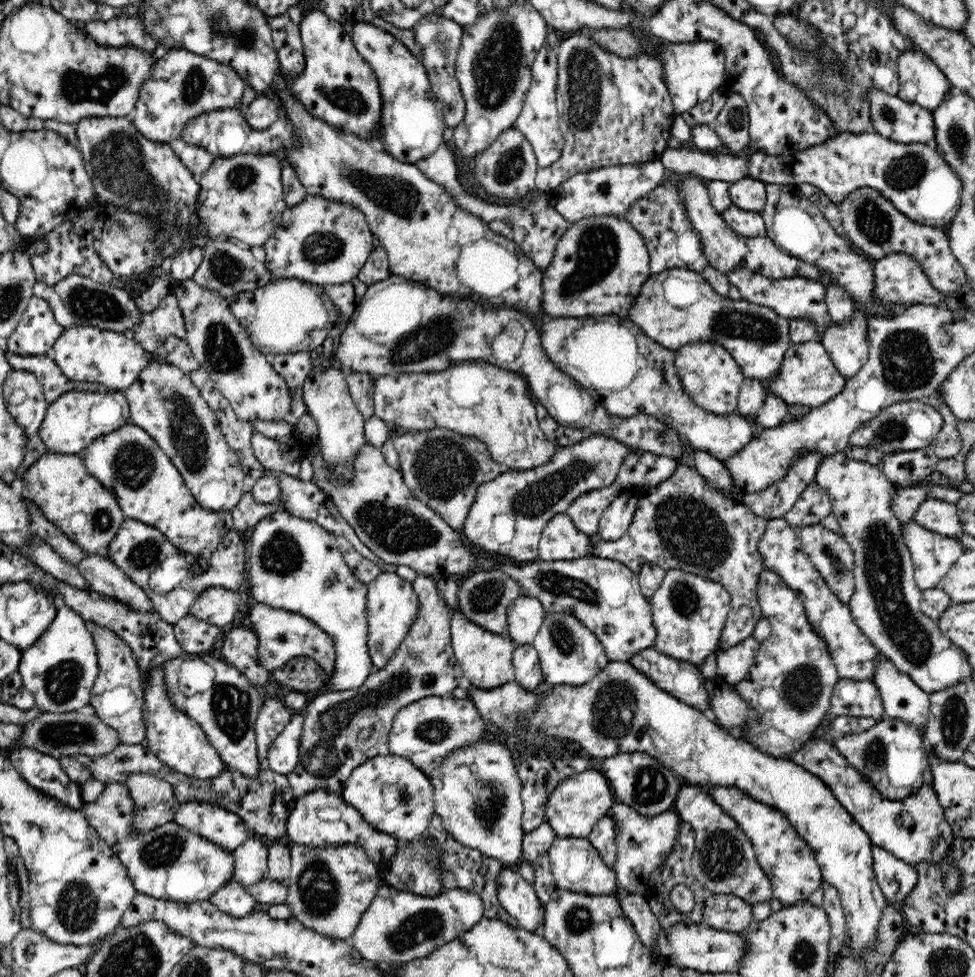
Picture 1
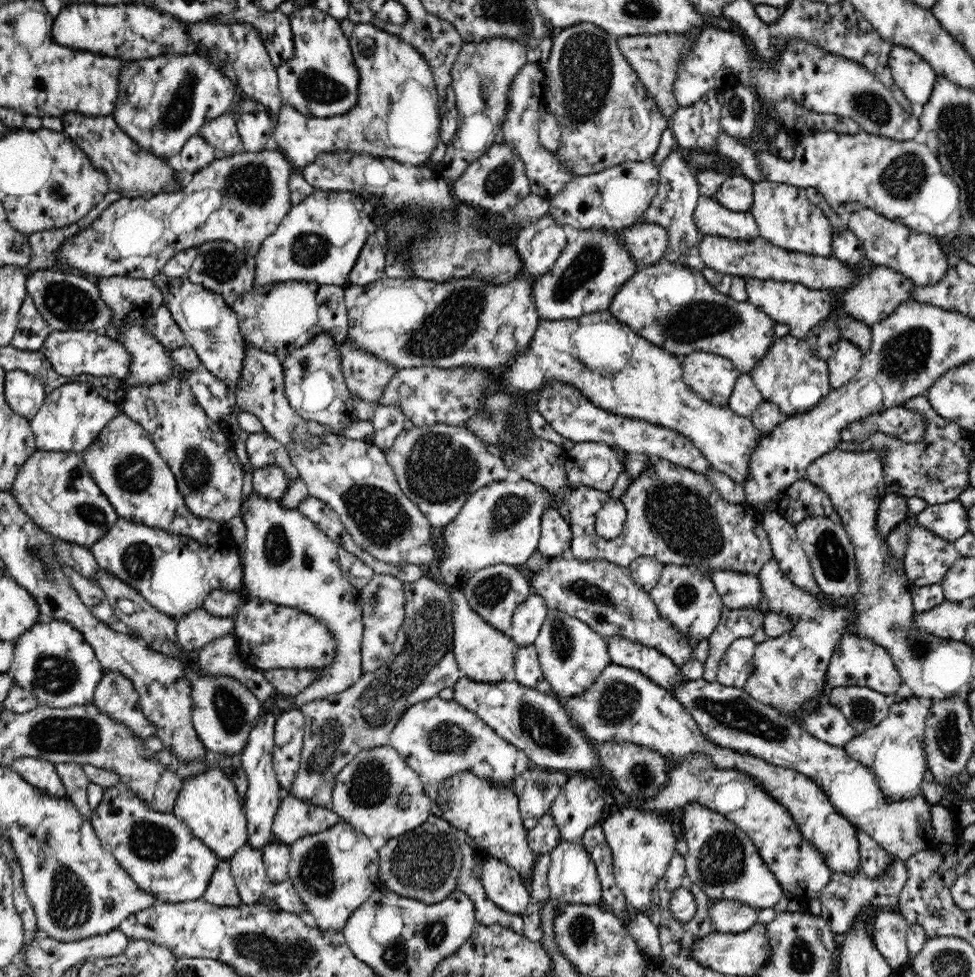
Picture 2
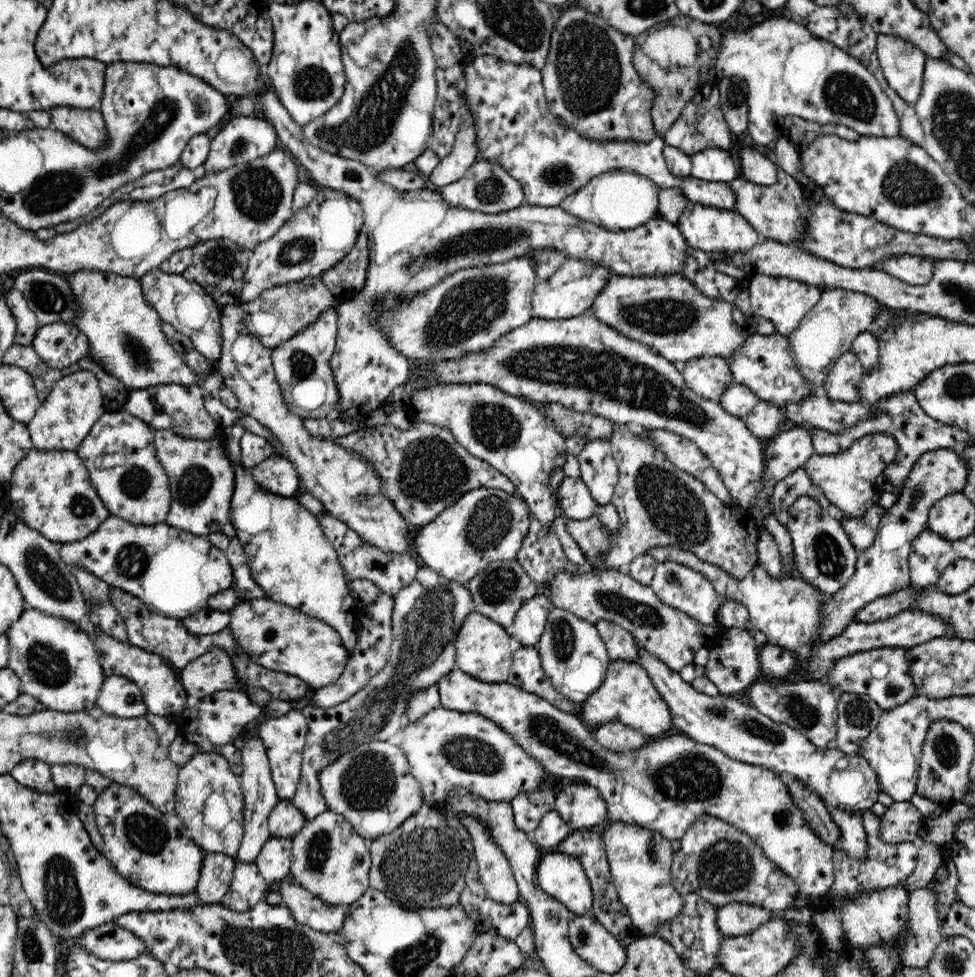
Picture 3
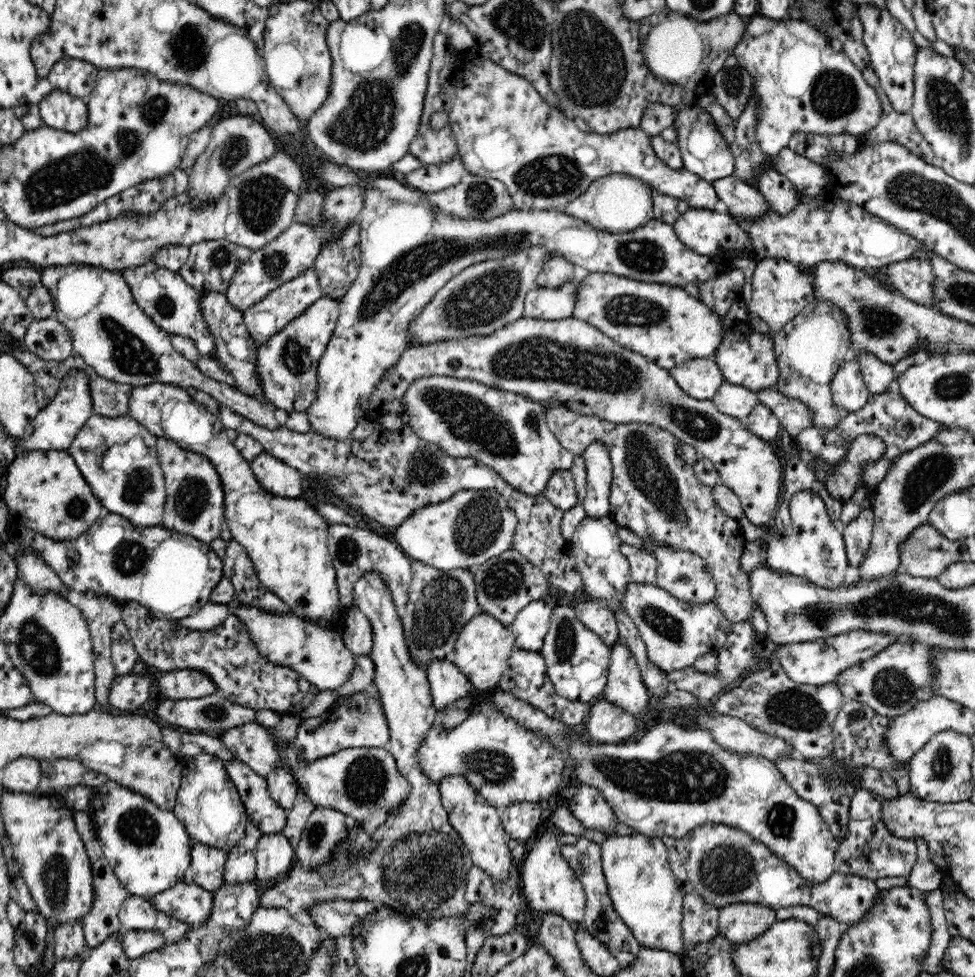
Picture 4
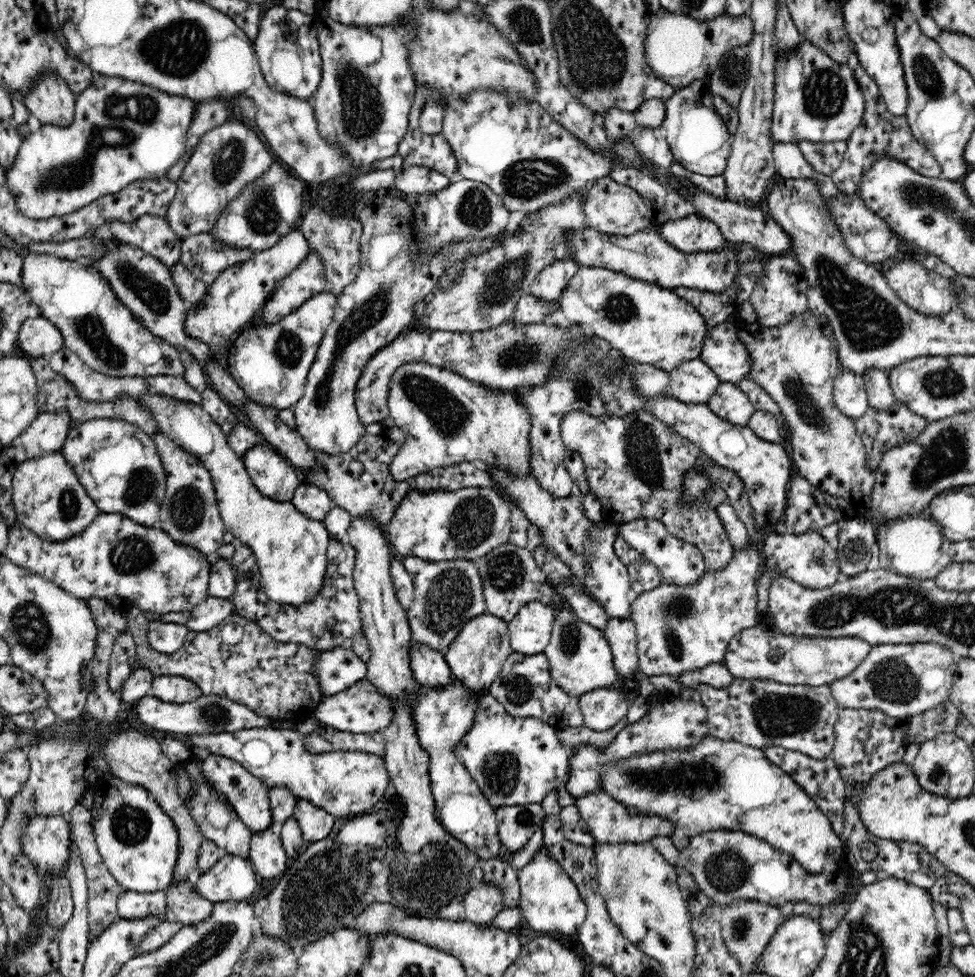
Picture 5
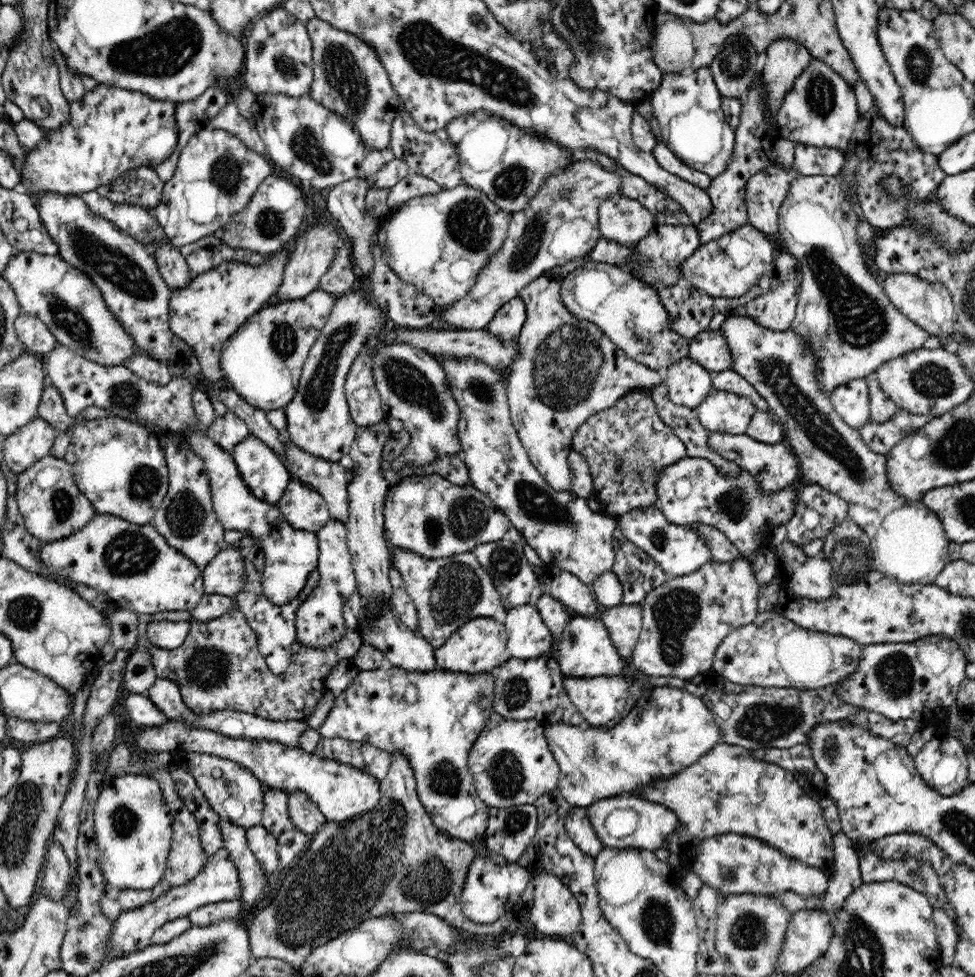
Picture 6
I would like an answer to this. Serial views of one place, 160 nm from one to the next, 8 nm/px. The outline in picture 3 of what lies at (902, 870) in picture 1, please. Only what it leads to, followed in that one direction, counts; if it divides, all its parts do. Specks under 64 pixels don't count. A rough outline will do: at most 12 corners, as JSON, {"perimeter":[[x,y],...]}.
{"perimeter":[[824,801],[840,838],[836,848],[866,859],[866,833],[859,811]]}

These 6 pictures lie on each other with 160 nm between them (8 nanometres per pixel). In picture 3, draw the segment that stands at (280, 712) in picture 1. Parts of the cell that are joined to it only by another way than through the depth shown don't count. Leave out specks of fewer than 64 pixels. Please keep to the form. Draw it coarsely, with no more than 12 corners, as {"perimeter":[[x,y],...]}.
{"perimeter":[[260,737],[239,741],[244,826],[236,864],[254,864],[280,801]]}

